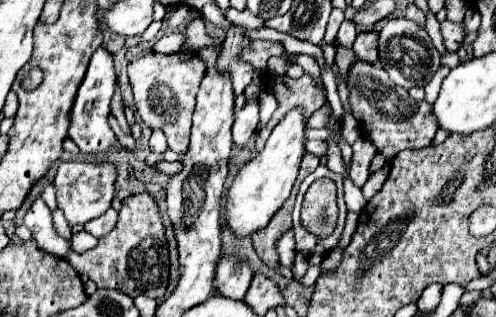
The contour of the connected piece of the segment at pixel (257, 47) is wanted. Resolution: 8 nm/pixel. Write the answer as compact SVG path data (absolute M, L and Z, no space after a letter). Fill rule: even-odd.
M250 40L250 46L246 46L246 50L242 50L242 54L238 58L242 58L242 62L248 62L254 68L266 68L266 60L270 56L282 56L284 54L284 46L280 42L270 42L270 40Z

